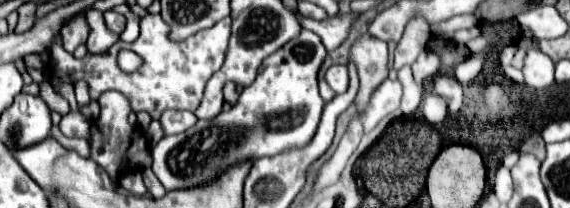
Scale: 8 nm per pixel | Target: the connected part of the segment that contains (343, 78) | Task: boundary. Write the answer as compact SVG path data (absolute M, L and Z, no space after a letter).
M331 66L325 74L327 84L337 92L345 92L349 88L349 74L347 74L347 66Z

